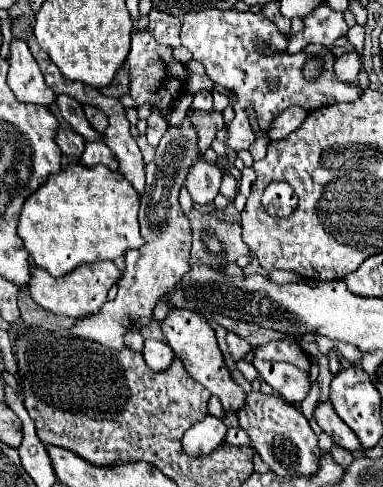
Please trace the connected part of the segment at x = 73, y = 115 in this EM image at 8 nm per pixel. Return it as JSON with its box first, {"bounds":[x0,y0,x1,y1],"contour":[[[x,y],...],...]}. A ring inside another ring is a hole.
{"bounds":[56,94,102,140],"contour":[[[60,94],[60,96],[56,98],[56,104],[58,104],[64,120],[72,126],[74,132],[78,132],[80,136],[84,136],[86,140],[100,140],[100,138],[102,138],[102,134],[98,134],[98,132],[90,126],[90,122],[86,120],[86,116],[84,116],[84,112],[82,112],[82,104],[80,104],[78,100]]]}

